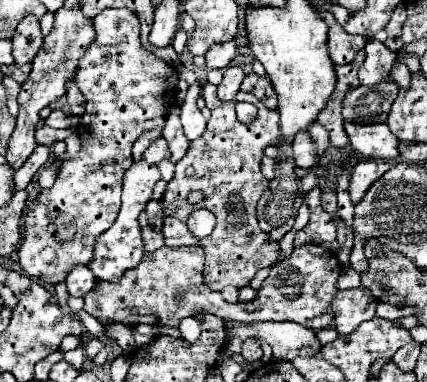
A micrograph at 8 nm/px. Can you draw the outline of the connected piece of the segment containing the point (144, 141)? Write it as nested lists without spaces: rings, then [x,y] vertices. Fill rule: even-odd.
[[[158,129],[158,131],[148,131],[148,133],[140,135],[140,139],[134,143],[134,149],[132,149],[132,155],[134,155],[134,161],[136,161],[136,163],[142,161],[142,153],[148,149],[148,143],[152,143],[152,139],[160,137],[160,133],[162,133],[162,131]]]

